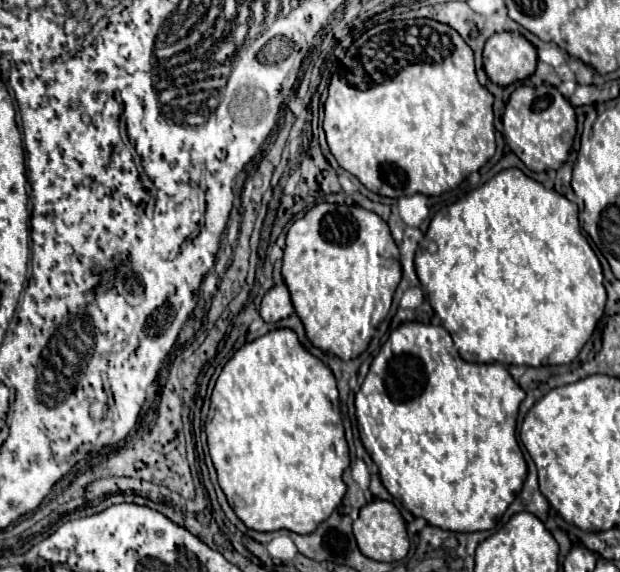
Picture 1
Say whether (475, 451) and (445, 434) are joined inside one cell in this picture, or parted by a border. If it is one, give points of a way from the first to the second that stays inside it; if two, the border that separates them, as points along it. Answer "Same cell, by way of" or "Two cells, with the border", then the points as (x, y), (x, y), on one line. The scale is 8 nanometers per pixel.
Same cell, by way of (471, 447), (456, 448)

